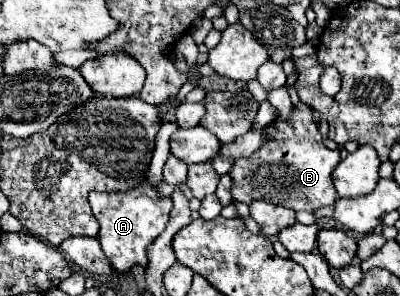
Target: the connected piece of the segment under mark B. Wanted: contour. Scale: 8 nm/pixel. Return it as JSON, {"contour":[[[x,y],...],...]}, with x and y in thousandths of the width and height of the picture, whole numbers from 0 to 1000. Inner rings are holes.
{"contour":[[[745,351],[725,405],[690,399],[675,439],[675,473],[655,486],[645,514],[625,534],[595,534],[575,568],[580,601],[580,669],[610,689],[635,676],[660,676],[730,709],[790,716],[805,696],[835,689],[840,642],[830,628],[830,574],[850,547],[850,514],[810,493],[795,426],[785,412],[780,372],[765,351]],[[685,453],[720,453],[715,473],[685,473]]]}

